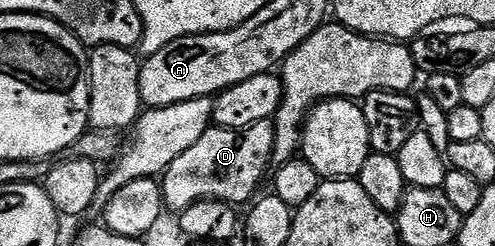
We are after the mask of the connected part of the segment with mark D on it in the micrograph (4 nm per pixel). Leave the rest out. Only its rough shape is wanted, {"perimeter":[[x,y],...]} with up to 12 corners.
{"perimeter":[[272,119],[209,127],[164,170],[165,208],[247,204],[269,174]]}

